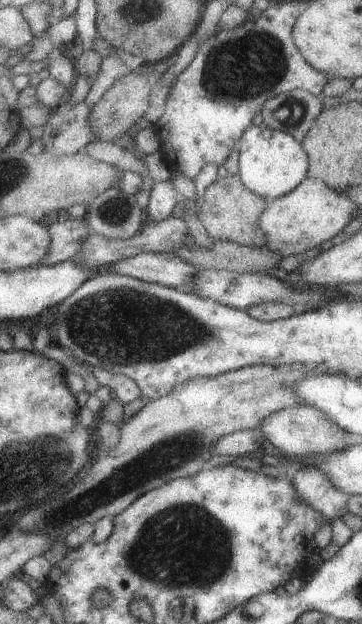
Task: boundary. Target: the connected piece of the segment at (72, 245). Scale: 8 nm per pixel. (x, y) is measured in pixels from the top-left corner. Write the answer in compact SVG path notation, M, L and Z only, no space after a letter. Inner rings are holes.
M87 216L81 218L69 217L67 219L57 218L51 225L51 231L53 231L51 249L49 249L47 257L34 268L53 267L67 260L75 259L79 255L83 243L85 243L85 239L92 235L88 223L85 223L85 218L87 219Z

